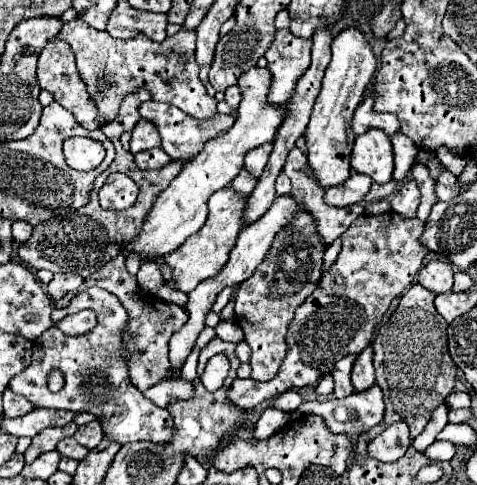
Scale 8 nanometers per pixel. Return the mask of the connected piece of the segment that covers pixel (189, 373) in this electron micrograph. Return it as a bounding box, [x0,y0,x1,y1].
[54,255,214,391]

